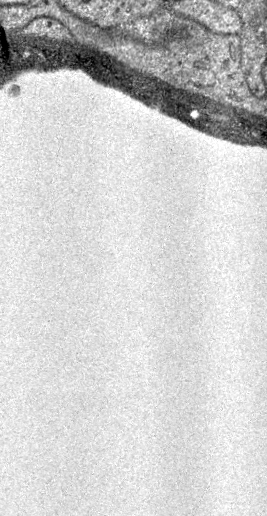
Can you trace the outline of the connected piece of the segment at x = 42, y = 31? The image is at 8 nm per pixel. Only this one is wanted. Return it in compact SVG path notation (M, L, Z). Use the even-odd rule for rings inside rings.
M41 16L30 21L24 28L18 32L19 39L23 38L43 38L56 41L70 41L83 45L77 40L70 28L60 20Z

